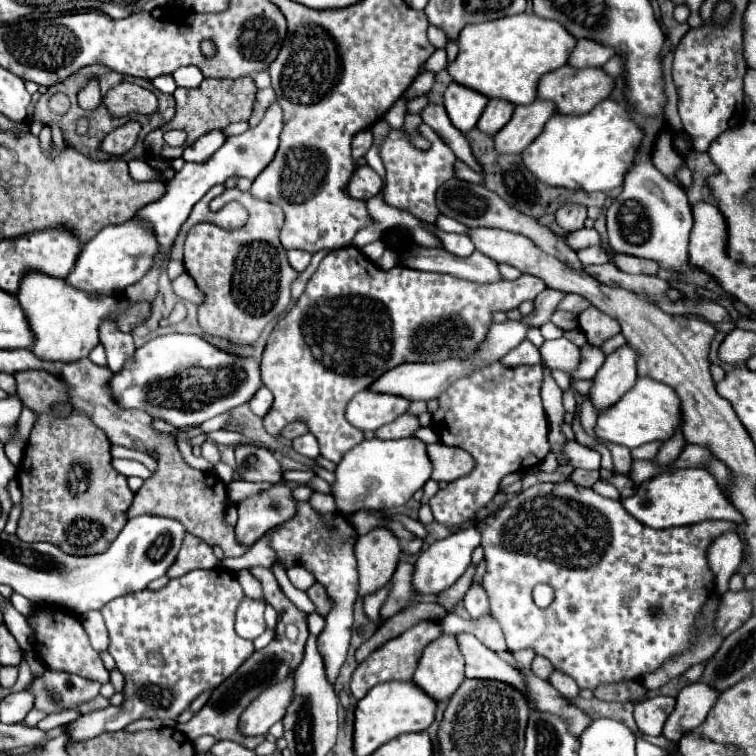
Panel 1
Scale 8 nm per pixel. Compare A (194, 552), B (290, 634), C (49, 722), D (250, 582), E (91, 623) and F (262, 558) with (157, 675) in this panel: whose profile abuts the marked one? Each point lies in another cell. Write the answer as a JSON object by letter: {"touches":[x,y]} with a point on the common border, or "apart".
{"A":{"touches":[194,570]},"B":{"touches":[234,672]},"C":{"touches":[74,720]},"D":{"touches":[239,584]},"E":{"touches":[105,628]},"F":{"touches":[226,568]}}

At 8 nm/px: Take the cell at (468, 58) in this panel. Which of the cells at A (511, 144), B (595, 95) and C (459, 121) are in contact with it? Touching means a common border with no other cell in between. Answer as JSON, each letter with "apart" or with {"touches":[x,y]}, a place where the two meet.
{"A":{"touches":[525,104]},"B":{"touches":[544,74]},"C":{"touches":[471,88]}}

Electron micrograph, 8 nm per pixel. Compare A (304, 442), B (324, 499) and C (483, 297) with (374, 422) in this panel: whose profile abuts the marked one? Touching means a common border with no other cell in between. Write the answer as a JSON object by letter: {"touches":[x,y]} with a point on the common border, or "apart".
{"A":"apart","B":"apart","C":{"touches":[345,409]}}

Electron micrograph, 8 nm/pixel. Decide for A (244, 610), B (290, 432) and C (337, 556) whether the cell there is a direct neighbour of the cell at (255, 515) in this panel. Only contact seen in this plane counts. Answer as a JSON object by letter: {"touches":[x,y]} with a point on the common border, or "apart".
{"A":"apart","B":"apart","C":{"touches":[289,518]}}

